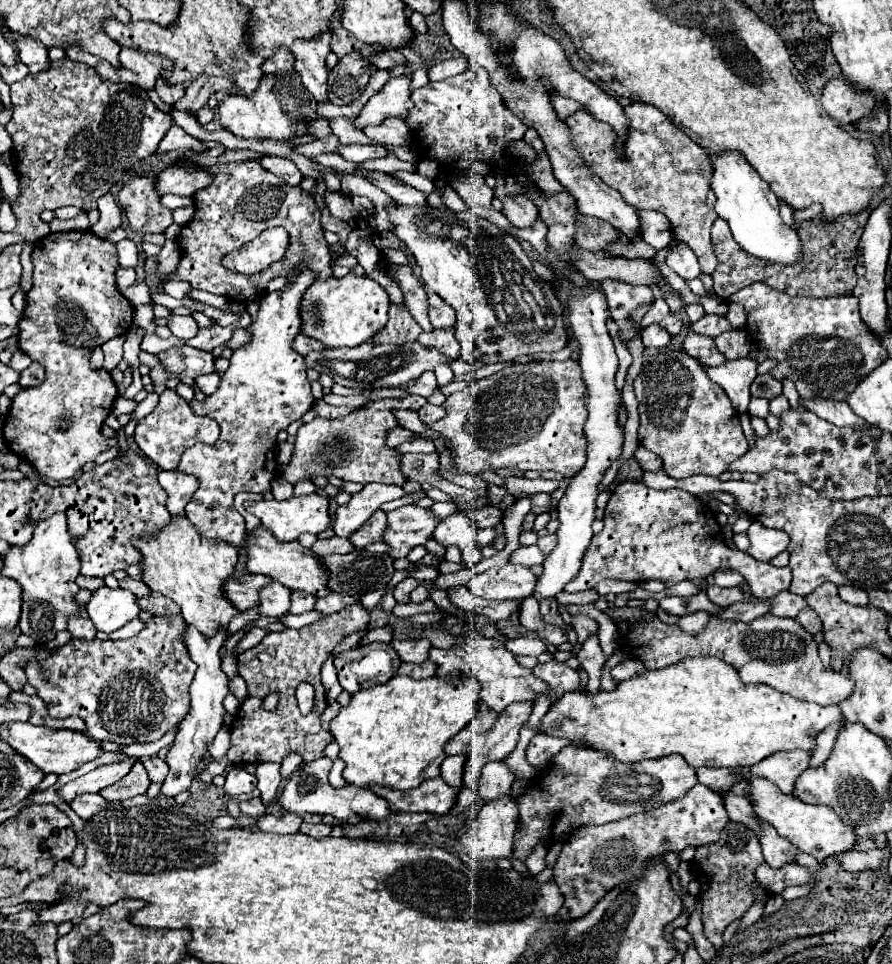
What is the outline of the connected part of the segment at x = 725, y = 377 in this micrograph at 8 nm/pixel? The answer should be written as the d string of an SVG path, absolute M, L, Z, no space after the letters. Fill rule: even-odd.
M744 357L736 361L726 361L726 365L710 367L706 369L706 373L714 383L718 383L726 391L734 409L743 414L747 412L751 399L750 385L758 375L756 367L758 361Z

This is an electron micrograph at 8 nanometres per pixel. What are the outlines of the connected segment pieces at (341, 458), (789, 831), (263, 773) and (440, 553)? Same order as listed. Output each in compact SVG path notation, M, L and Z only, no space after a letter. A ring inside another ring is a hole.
M360 407L354 413L338 419L322 419L302 425L296 435L292 461L284 471L286 481L298 483L302 479L310 479L312 475L334 475L342 481L356 483L386 483L386 485L402 485L406 479L400 473L400 461L394 449L386 447L384 437L388 429L396 427L396 419L392 411L376 411L370 407Z
M752 777L748 781L748 797L760 819L770 823L784 839L794 843L800 851L818 859L818 863L822 863L826 857L838 855L846 849L854 849L854 843L856 843L854 829L842 825L840 817L828 805L804 803L794 793L790 793L790 795L782 793L774 783L770 783L764 777Z
M258 763L256 765L256 779L258 779L258 789L260 797L264 803L270 803L276 797L276 789L282 781L280 777L280 763Z
M430 538L425 545L428 552L435 555L438 559L434 561L430 566L433 568L438 569L439 564L444 560L444 555L446 552L446 549L443 545L440 545L438 542L436 542L433 538Z

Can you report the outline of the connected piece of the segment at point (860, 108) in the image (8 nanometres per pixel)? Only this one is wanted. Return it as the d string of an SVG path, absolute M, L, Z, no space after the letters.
M840 75L824 87L822 105L832 119L842 125L852 125L870 115L874 107L874 97L870 93L860 93Z

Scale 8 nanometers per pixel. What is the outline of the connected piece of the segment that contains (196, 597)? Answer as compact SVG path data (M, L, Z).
M172 517L170 523L166 527L162 527L154 537L134 539L132 545L138 549L138 553L142 553L142 561L140 561L142 581L152 591L158 591L164 597L170 597L182 609L182 617L190 625L194 625L198 631L202 631L204 635L210 637L220 627L228 627L230 619L234 615L238 615L238 611L232 607L232 603L222 593L222 585L234 573L234 565L236 565L236 559L238 559L238 549L234 545L200 537L200 533L194 529L194 525L190 525L190 521L186 521L186 517Z

